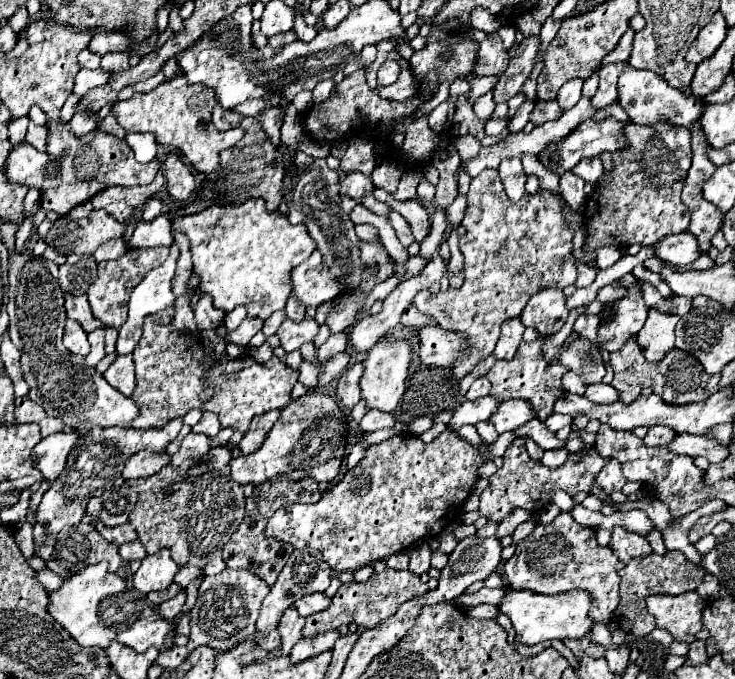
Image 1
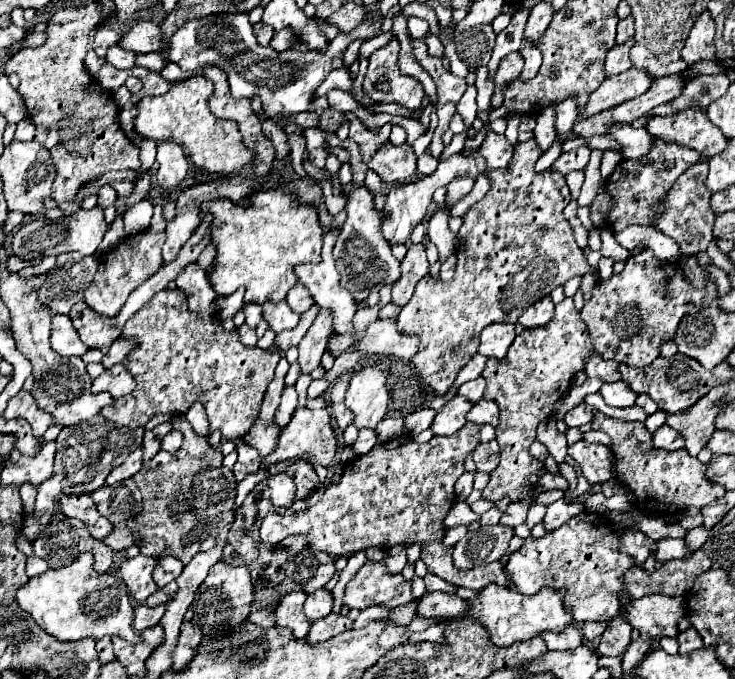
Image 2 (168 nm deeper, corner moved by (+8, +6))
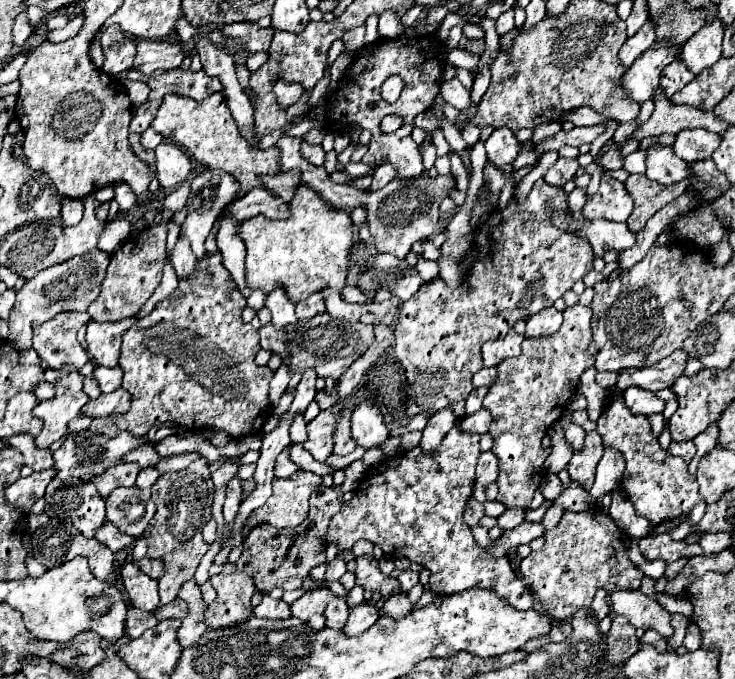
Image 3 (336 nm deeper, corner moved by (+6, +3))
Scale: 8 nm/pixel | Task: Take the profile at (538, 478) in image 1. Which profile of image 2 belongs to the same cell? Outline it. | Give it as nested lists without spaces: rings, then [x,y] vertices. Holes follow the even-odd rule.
[[[564,298],[556,306],[556,314],[550,324],[540,328],[528,328],[516,336],[506,358],[488,360],[482,372],[486,380],[484,398],[494,400],[500,406],[500,422],[496,426],[496,440],[500,444],[500,464],[490,474],[490,482],[482,496],[496,502],[498,496],[518,500],[520,494],[534,490],[546,468],[530,454],[530,444],[536,440],[536,428],[541,421],[550,418],[555,404],[572,386],[576,372],[586,368],[588,356],[594,354],[588,328],[580,318],[572,298]]]

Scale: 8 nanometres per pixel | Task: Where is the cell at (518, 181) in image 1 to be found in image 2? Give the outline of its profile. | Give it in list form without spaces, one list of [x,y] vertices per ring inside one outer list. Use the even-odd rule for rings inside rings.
[[[488,130],[484,142],[480,144],[482,158],[486,160],[488,170],[502,170],[508,166],[514,146],[506,140],[506,136],[498,136],[492,130]]]

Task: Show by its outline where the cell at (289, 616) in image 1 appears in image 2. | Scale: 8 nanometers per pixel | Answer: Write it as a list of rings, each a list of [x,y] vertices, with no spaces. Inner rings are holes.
[[[290,592],[286,598],[280,600],[276,608],[276,626],[286,626],[294,632],[296,638],[306,638],[306,632],[310,630],[310,620],[306,620],[306,614],[302,612],[302,604],[306,602],[306,592]]]

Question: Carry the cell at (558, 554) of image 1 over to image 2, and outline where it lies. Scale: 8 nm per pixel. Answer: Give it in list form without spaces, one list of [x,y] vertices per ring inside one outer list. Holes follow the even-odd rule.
[[[582,512],[544,538],[526,538],[524,546],[510,554],[506,572],[522,594],[536,594],[542,588],[566,590],[564,606],[572,612],[576,622],[608,622],[620,612],[622,576],[628,568],[636,566],[636,560],[622,554],[618,544],[618,534],[602,514]]]

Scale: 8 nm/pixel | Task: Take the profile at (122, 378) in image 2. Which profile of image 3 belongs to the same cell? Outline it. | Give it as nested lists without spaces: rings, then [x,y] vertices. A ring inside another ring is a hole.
[[[118,387],[112,393],[102,393],[100,397],[88,401],[82,411],[88,417],[104,417],[104,415],[124,413],[128,411],[128,407],[130,407],[130,395],[124,387]]]

